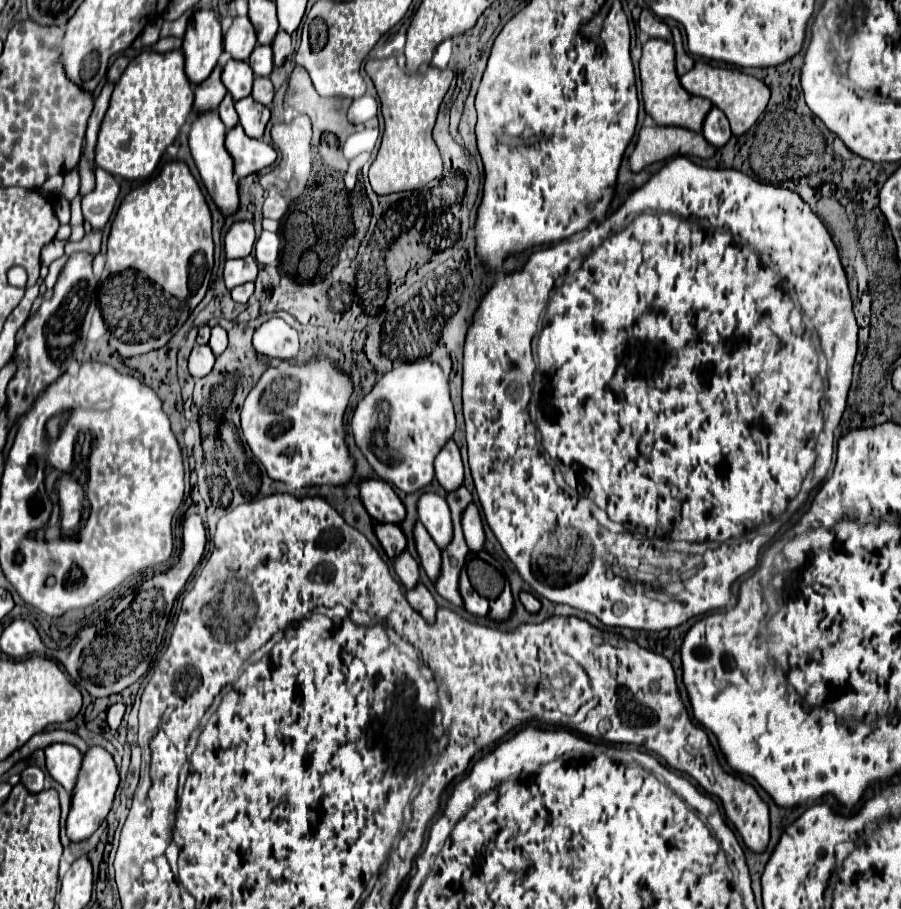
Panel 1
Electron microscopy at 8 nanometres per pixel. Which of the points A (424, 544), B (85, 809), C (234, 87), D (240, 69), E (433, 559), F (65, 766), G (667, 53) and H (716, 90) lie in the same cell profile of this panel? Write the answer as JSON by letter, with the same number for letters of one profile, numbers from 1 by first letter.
{"A":1,"B":2,"C":3,"D":3,"E":1,"F":4,"G":5,"H":6}

